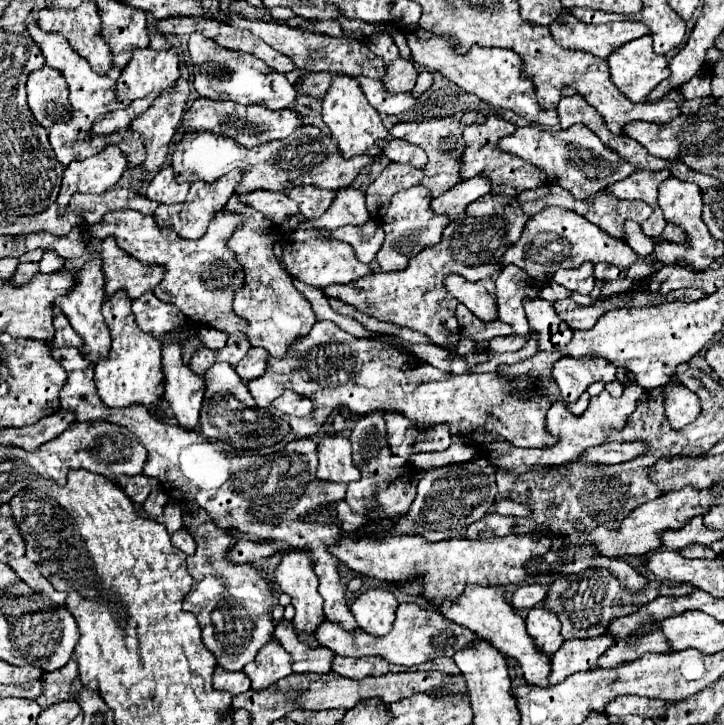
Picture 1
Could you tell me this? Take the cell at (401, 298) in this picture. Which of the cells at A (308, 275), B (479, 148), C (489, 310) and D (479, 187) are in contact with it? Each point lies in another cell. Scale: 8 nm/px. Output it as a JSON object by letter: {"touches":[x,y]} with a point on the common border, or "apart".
{"A":{"touches":[348,283]},"B":{"touches":[502,195]},"C":{"touches":[459,275]},"D":{"touches":[467,206]}}

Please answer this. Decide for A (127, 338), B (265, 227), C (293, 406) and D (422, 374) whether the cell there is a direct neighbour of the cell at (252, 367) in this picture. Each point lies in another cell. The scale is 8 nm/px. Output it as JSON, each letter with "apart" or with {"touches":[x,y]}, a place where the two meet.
{"A":"apart","B":{"touches":[263,347]},"C":"apart","D":{"touches":[260,375]}}

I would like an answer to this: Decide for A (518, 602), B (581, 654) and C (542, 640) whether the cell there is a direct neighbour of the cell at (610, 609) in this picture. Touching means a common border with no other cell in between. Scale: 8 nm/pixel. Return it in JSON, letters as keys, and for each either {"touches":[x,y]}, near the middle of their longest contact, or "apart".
{"A":{"touches":[546,594]},"B":{"touches":[585,638]},"C":{"touches":[557,619]}}

